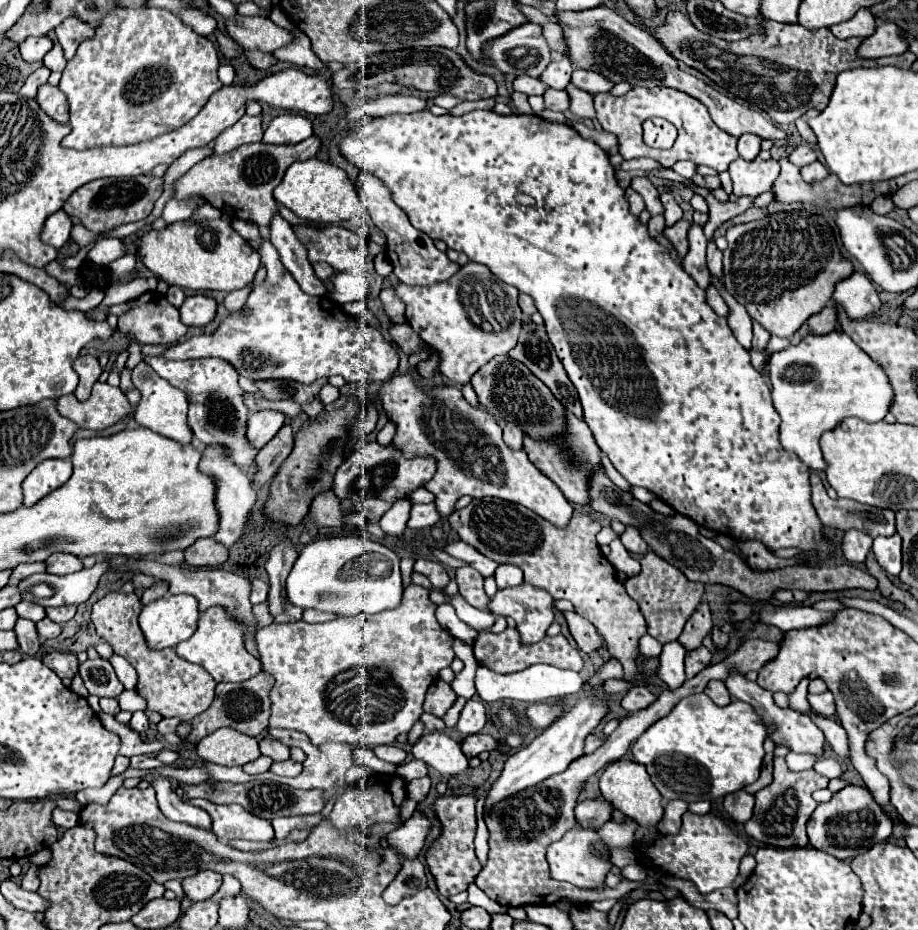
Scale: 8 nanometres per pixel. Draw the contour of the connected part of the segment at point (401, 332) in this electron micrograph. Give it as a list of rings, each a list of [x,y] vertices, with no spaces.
[[[408,323],[402,325],[392,325],[390,327],[390,337],[392,341],[404,349],[404,353],[412,353],[418,347],[426,347],[426,343],[420,341],[420,337],[414,333],[414,329]]]

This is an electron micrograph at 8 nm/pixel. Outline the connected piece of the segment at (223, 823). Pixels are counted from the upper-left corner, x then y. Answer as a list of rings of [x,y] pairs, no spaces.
[[[190,799],[192,805],[206,809],[214,821],[214,833],[220,841],[248,839],[248,841],[270,841],[274,829],[268,819],[248,813],[240,805],[216,805],[208,799]]]

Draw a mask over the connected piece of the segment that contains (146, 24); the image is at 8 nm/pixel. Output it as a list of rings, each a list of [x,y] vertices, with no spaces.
[[[156,7],[116,9],[102,19],[94,39],[80,43],[74,59],[68,61],[62,73],[60,89],[66,93],[70,103],[72,127],[62,145],[72,149],[124,145],[174,131],[196,117],[210,95],[222,87],[218,79],[218,67],[220,57],[214,43],[188,29],[188,25],[184,25],[184,21],[180,21],[180,17],[174,13]]]

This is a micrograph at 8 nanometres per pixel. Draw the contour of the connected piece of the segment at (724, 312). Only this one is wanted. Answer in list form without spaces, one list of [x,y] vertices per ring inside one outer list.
[[[710,287],[710,289],[706,289],[706,295],[708,295],[708,305],[718,313],[718,315],[722,315],[722,317],[728,317],[728,313],[730,313],[730,307],[726,305],[726,301],[720,297],[720,293],[716,291],[716,287]]]

